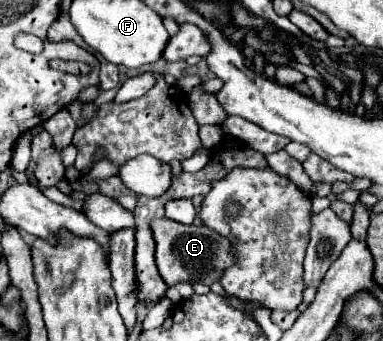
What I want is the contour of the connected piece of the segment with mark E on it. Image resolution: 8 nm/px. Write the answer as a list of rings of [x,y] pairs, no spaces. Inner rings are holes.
[[[163,217],[163,219],[151,221],[151,233],[155,239],[157,267],[167,285],[175,285],[179,281],[187,281],[187,283],[203,281],[211,285],[215,279],[223,275],[227,267],[233,265],[229,241],[219,233],[207,229],[205,225],[183,225]],[[201,271],[207,271],[207,273],[201,273]]]

